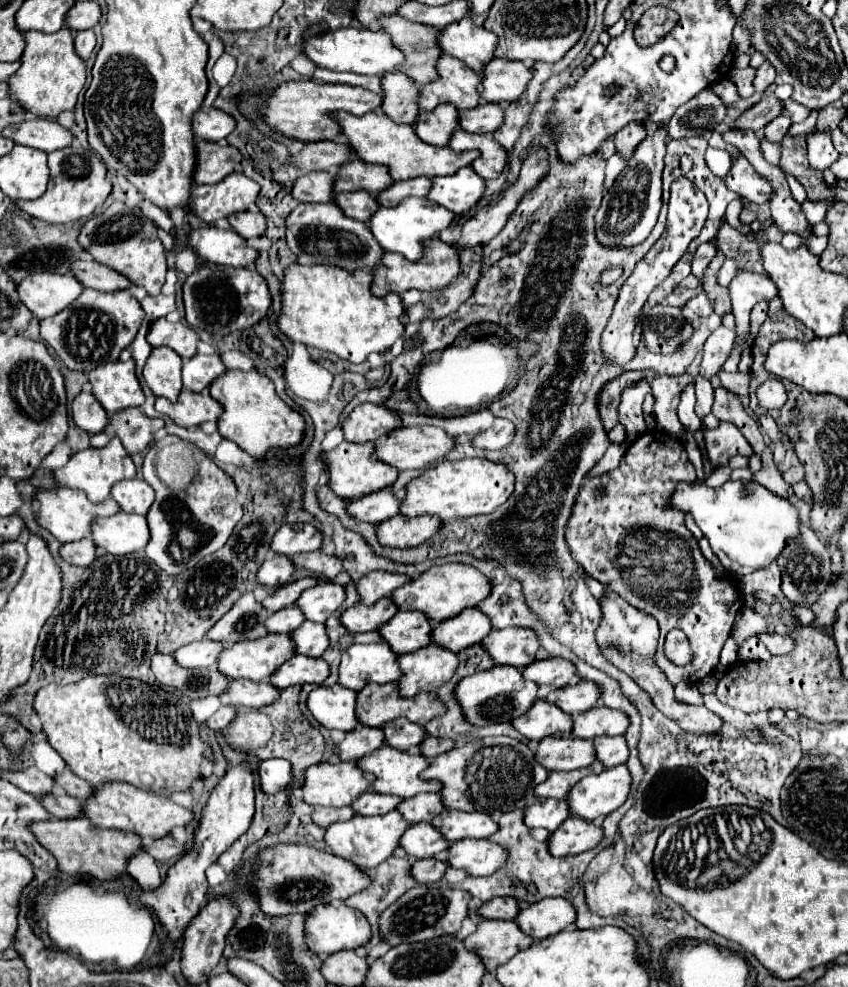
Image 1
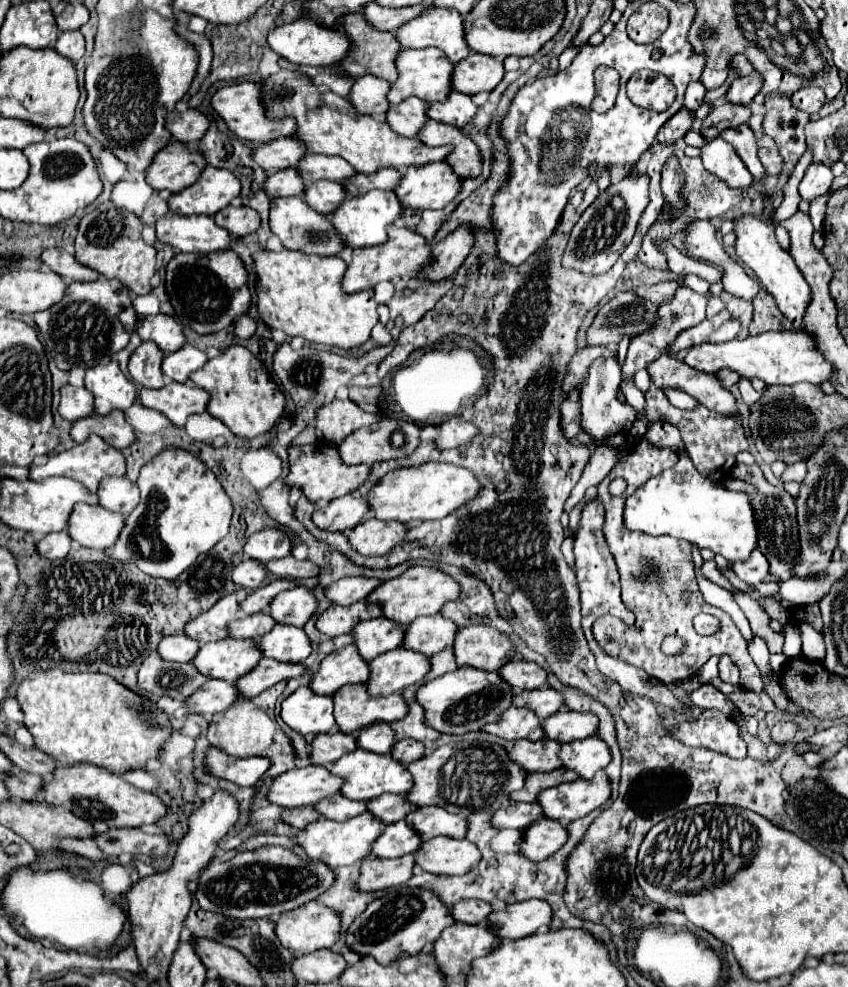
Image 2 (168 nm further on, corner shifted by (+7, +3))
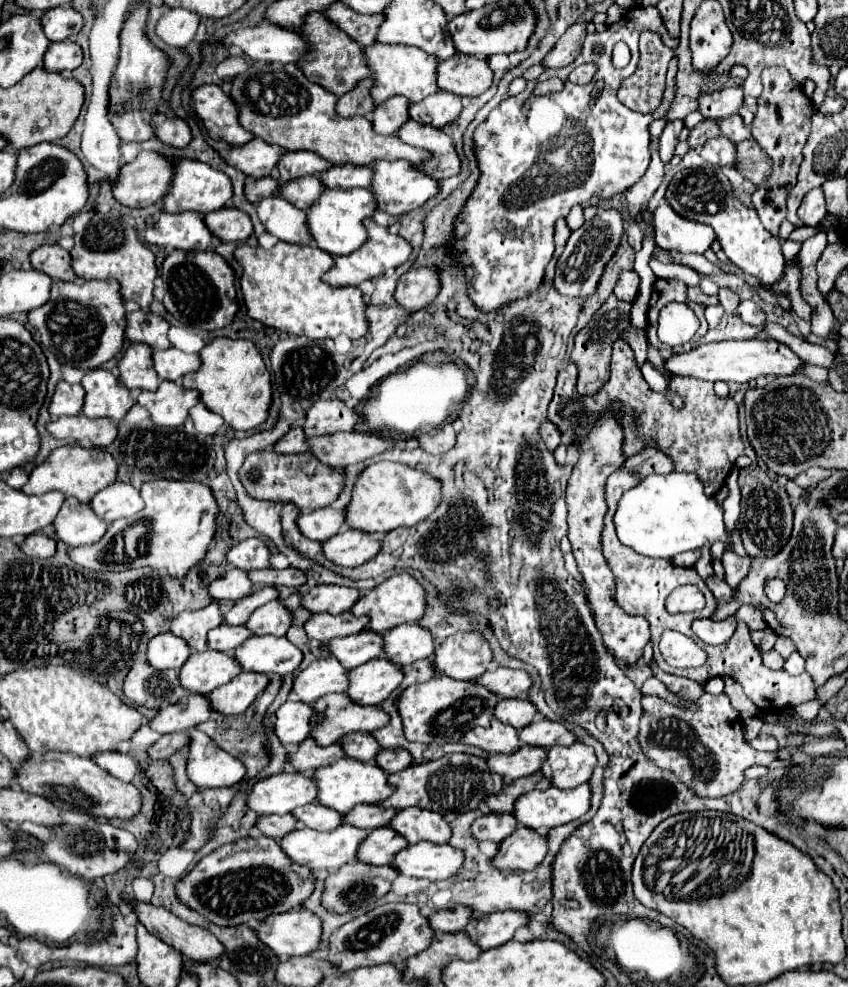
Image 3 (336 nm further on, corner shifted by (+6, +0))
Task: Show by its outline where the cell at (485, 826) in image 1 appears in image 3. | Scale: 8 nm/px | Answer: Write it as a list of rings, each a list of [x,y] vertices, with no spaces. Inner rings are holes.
[[[420,807],[398,811],[396,817],[390,821],[390,827],[398,831],[410,845],[418,841],[448,843],[448,839],[452,837],[452,827],[444,821],[440,813],[424,811]]]

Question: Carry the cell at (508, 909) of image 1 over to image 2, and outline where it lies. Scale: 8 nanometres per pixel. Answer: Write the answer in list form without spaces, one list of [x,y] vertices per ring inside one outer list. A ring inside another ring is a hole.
[[[459,900],[459,904],[451,908],[451,918],[463,924],[487,924],[489,912],[491,906],[483,900]]]

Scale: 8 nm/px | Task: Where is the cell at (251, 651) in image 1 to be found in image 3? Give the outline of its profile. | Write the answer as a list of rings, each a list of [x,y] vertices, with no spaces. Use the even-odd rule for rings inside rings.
[[[206,649],[202,653],[194,651],[182,665],[180,683],[184,683],[184,689],[192,693],[208,695],[216,687],[234,679],[238,673],[242,673],[242,667],[234,655],[214,649]]]

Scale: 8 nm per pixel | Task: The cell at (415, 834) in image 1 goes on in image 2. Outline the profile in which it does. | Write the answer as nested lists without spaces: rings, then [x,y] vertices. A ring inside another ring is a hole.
[[[405,820],[385,826],[381,836],[371,844],[371,854],[377,858],[399,858],[403,854],[413,854],[419,850],[421,838],[411,830]]]

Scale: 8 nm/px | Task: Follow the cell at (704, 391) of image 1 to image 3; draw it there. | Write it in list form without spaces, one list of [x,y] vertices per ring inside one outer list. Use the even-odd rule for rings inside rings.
[[[742,339],[742,341],[718,341],[694,347],[686,353],[678,353],[666,359],[668,371],[676,375],[688,375],[704,381],[736,381],[748,383],[762,375],[794,375],[804,367],[804,361],[784,343],[774,339]]]

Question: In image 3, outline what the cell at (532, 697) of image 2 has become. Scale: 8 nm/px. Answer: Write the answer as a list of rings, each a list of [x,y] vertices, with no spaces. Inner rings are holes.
[[[502,699],[498,705],[496,705],[496,719],[500,719],[502,723],[508,723],[516,729],[522,729],[526,727],[534,715],[538,713],[536,705],[528,699]]]

